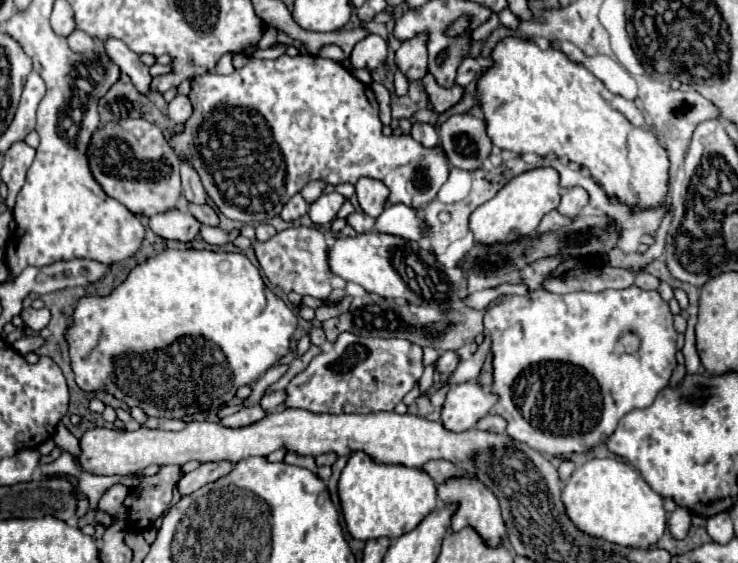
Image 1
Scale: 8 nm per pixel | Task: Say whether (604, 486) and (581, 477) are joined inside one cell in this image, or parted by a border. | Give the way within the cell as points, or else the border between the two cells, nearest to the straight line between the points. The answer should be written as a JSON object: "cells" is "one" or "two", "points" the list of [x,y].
{"cells":"one","points":[[592,482]]}

